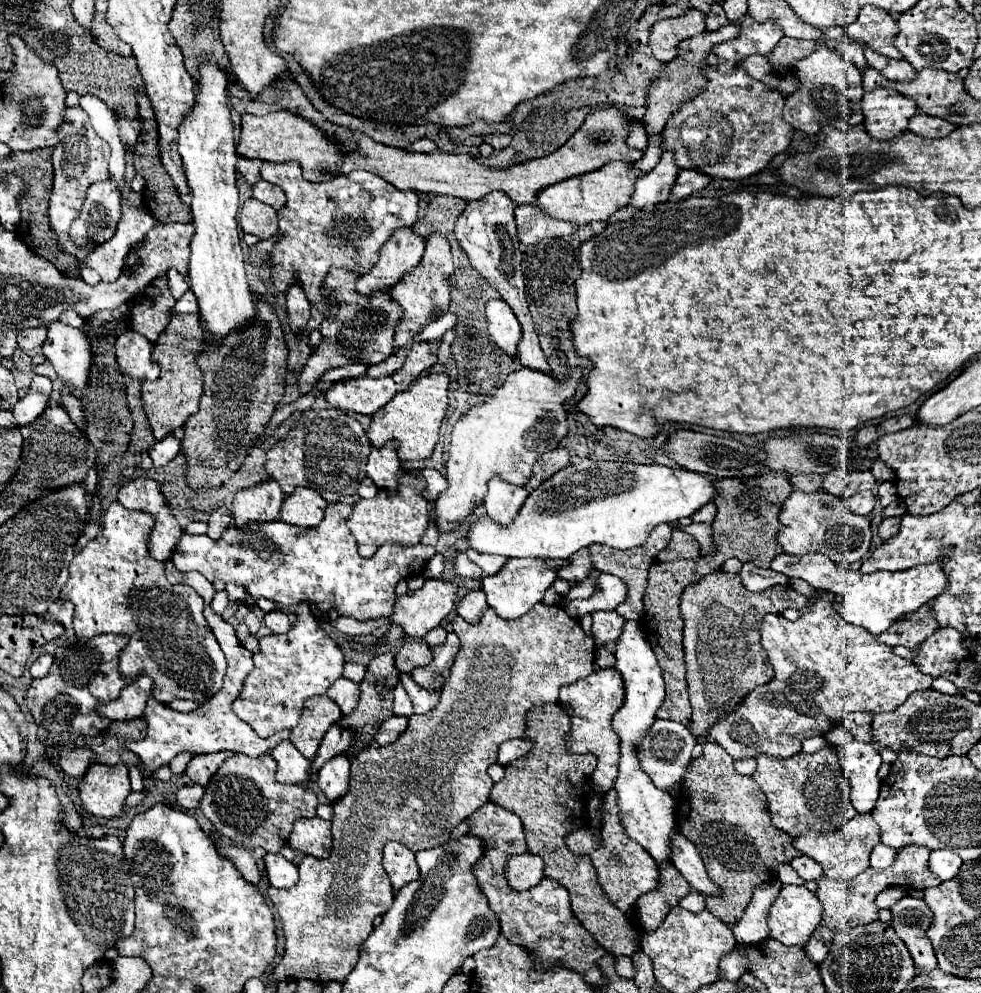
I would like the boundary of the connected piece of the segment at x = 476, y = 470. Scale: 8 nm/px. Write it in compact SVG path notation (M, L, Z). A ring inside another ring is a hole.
M520 369L506 377L488 401L468 409L454 425L446 459L448 487L434 501L434 525L440 533L456 531L468 515L480 507L488 481L500 477L512 485L526 485L536 459L558 447L568 435L564 403L582 379L582 369L572 369L566 381L532 369ZM474 433L474 435L472 435Z

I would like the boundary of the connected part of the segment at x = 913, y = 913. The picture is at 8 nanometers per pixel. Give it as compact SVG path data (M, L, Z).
M902 897L898 903L890 907L890 911L890 925L896 931L896 935L906 943L914 959L916 973L930 973L932 969L936 969L934 949L926 935L932 923L932 911L928 909L928 905L922 899Z

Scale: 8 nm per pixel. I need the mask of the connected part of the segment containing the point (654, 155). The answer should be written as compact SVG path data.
M648 135L648 147L644 151L644 157L640 161L636 161L634 165L640 167L642 171L650 171L658 163L660 155L662 155L662 151L660 151L660 137L658 135Z

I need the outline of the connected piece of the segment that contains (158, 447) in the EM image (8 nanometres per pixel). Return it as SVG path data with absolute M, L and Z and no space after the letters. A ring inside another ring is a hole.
M172 435L164 437L162 441L156 441L150 449L148 449L148 455L152 457L152 463L154 467L164 467L168 461L172 461L180 451L180 441Z

